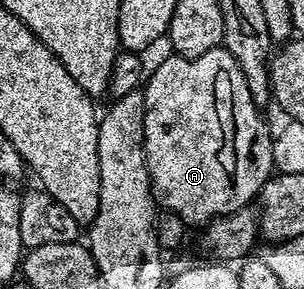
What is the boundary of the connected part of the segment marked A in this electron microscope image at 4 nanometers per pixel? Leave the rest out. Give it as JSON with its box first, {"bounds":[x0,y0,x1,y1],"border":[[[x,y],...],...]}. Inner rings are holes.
{"bounds":[143,46,274,224],"border":[[[224,46],[203,53],[203,57],[188,59],[173,54],[163,65],[152,68],[143,87],[145,97],[145,160],[149,170],[149,183],[153,186],[156,202],[164,210],[174,211],[186,224],[208,224],[220,215],[229,215],[241,207],[250,206],[260,196],[261,186],[274,174],[273,141],[269,127],[261,116],[262,108],[247,90],[233,99],[233,87],[244,88],[245,75],[237,58]],[[233,111],[241,114],[241,131],[237,131],[237,119]]]}

